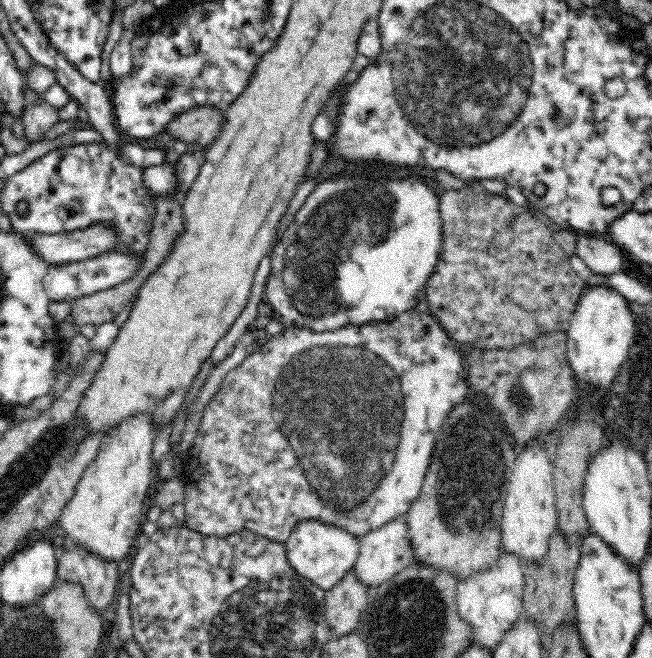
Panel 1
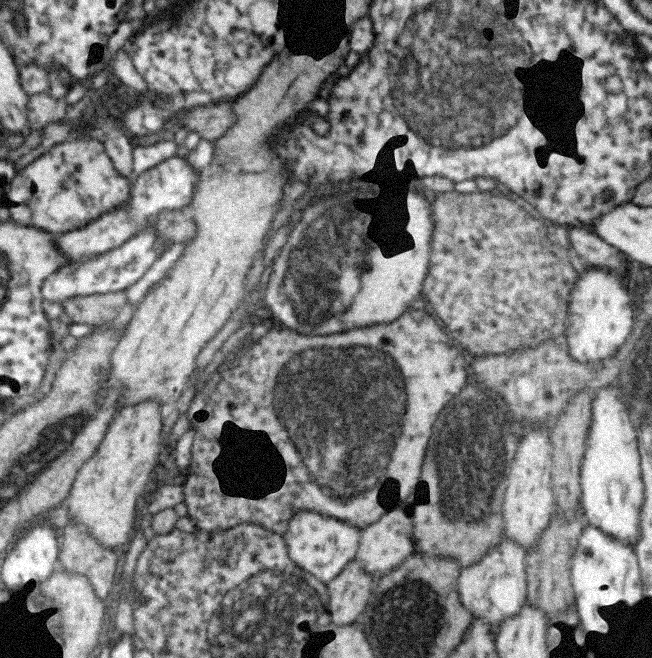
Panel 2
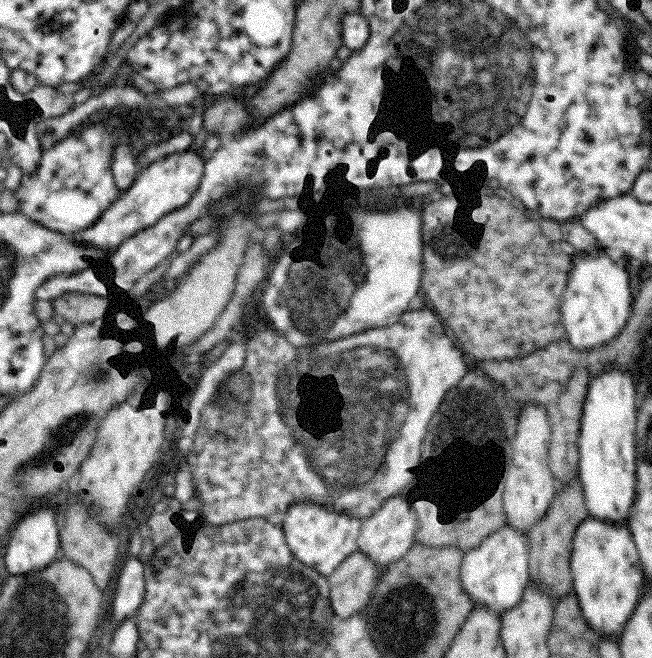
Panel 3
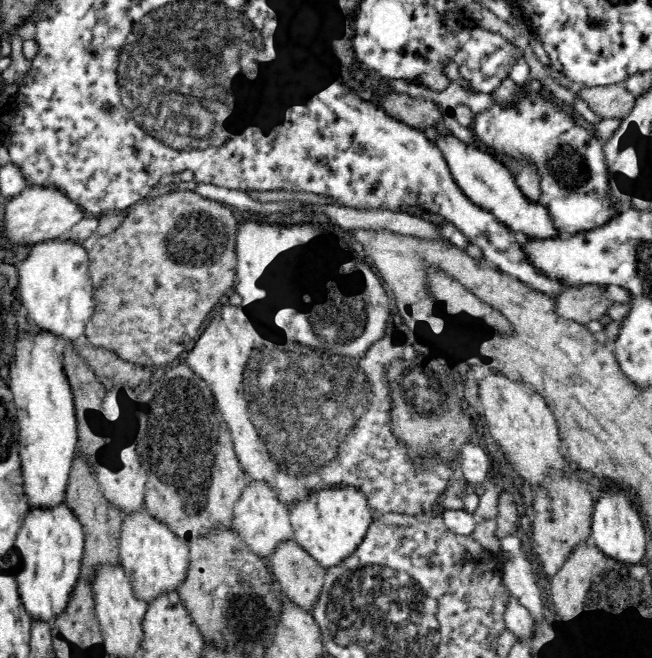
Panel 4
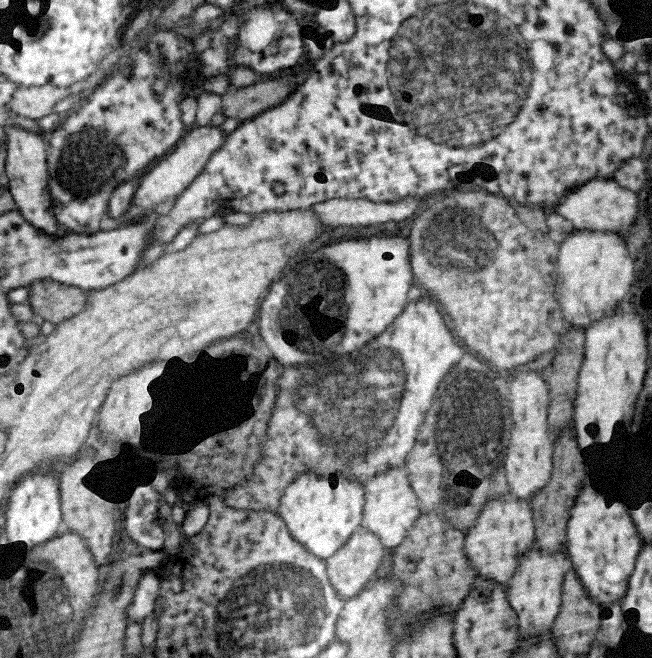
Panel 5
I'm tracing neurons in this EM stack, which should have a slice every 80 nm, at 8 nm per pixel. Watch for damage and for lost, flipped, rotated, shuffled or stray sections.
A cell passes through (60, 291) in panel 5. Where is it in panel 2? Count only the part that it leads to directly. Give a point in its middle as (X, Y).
(96, 310)

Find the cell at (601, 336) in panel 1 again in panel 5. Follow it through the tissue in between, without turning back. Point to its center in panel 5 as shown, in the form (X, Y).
(595, 270)

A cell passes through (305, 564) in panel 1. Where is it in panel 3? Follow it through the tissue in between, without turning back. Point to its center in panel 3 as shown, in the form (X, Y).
(318, 535)

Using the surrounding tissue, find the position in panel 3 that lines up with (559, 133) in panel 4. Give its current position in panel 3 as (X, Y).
(92, 133)

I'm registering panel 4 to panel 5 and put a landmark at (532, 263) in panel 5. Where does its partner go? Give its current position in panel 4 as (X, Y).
(119, 263)

